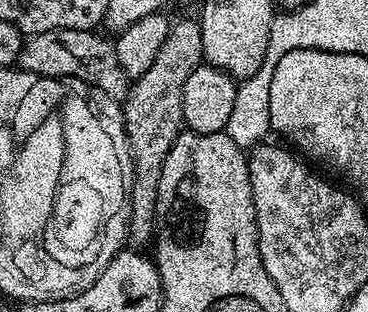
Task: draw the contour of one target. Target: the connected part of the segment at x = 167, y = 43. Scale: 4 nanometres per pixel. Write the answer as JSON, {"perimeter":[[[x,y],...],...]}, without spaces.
{"perimeter":[[[193,18],[181,23],[171,23],[171,32],[165,37],[153,65],[145,69],[140,79],[130,84],[127,98],[122,104],[123,124],[131,146],[131,159],[135,162],[135,177],[131,184],[131,226],[129,239],[133,244],[152,242],[155,234],[155,202],[161,173],[167,154],[175,144],[175,138],[184,130],[183,90],[189,73],[204,62],[201,29]]]}

